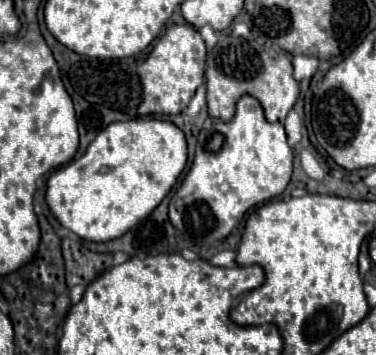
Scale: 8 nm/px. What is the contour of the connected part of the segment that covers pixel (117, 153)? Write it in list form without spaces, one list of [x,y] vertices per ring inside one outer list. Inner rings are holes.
[[[158,118],[112,122],[80,158],[48,176],[46,204],[56,220],[82,240],[108,242],[142,222],[172,190],[184,166],[186,138],[172,122]]]

